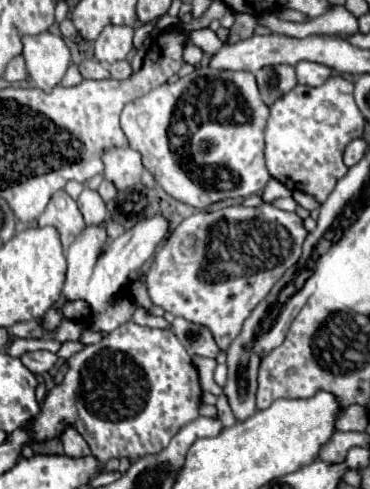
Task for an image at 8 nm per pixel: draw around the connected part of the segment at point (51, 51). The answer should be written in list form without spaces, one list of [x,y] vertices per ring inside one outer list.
[[[41,32],[37,36],[23,36],[23,58],[33,86],[51,90],[61,82],[71,64],[71,54],[61,36]]]

